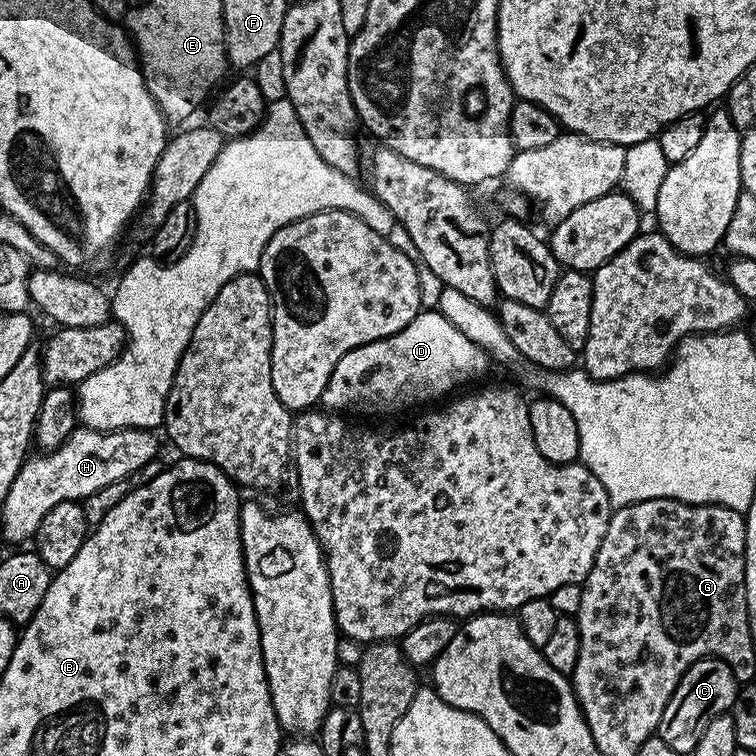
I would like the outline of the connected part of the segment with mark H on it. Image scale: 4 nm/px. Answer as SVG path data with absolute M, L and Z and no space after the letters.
M80 426L68 435L66 442L62 442L62 446L58 446L53 452L36 454L40 456L33 455L25 460L2 502L5 538L10 543L16 544L12 546L23 545L20 544L23 540L31 541L35 537L42 518L47 512L54 510L58 502L83 501L84 497L94 494L94 490L102 490L102 486L110 486L110 482L118 482L134 474L134 470L142 470L142 466L157 459L159 452L156 451L159 450L160 444L156 441L156 435L155 431L147 428L117 428L114 432L100 432L96 428Z

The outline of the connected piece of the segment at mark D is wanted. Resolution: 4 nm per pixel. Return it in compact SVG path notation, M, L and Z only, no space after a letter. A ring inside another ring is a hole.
M422 310L405 328L398 330L398 334L387 336L385 340L363 344L347 352L338 366L334 366L319 403L333 414L348 414L351 408L356 412L396 412L411 404L424 404L427 400L436 399L439 401L455 393L459 384L468 384L471 380L478 379L487 370L488 364L490 365L488 353L466 338L439 310Z

